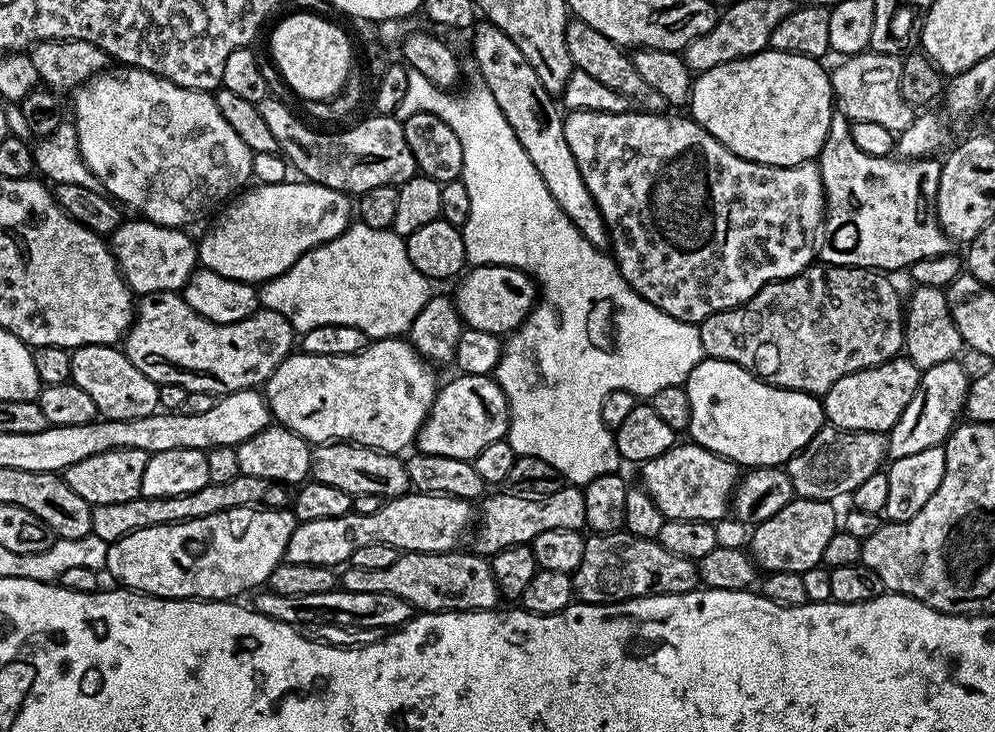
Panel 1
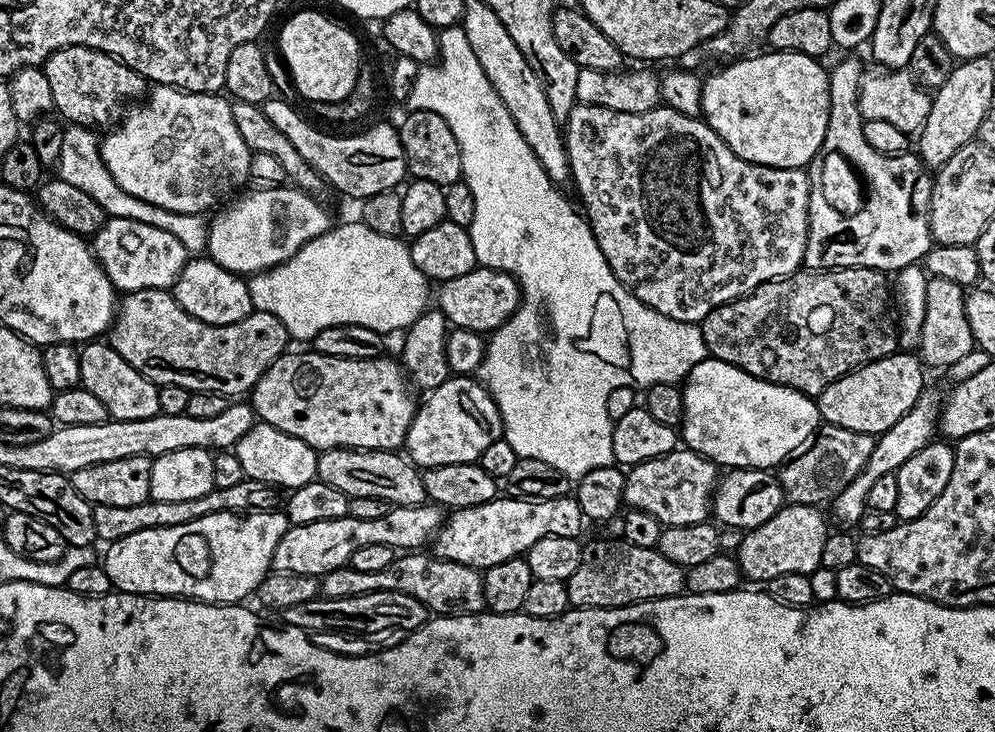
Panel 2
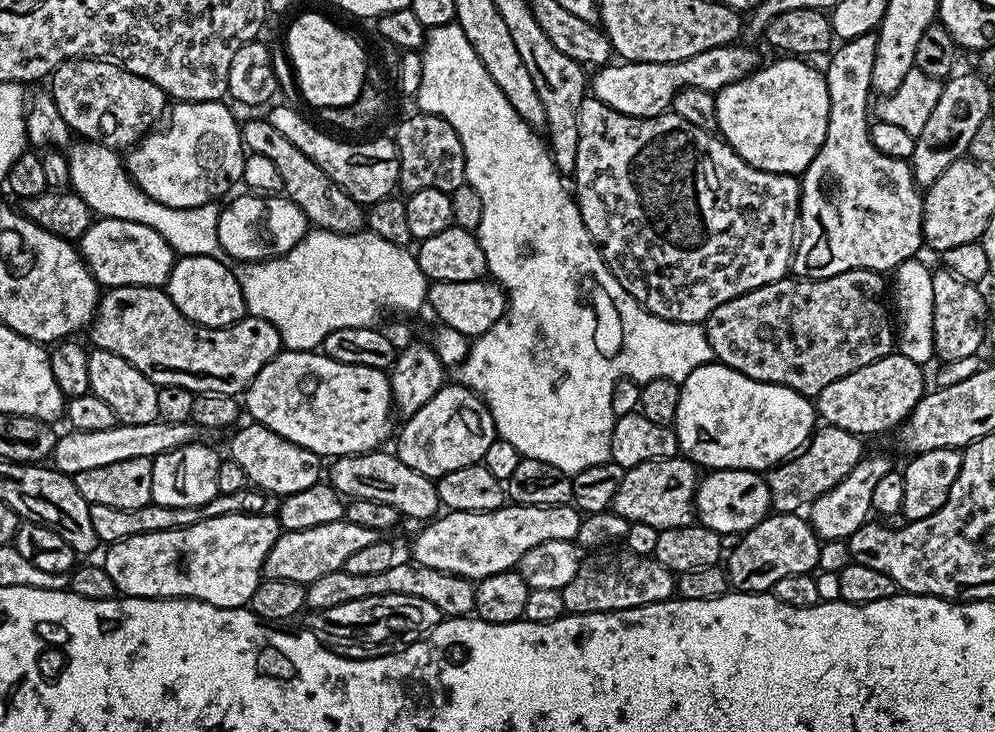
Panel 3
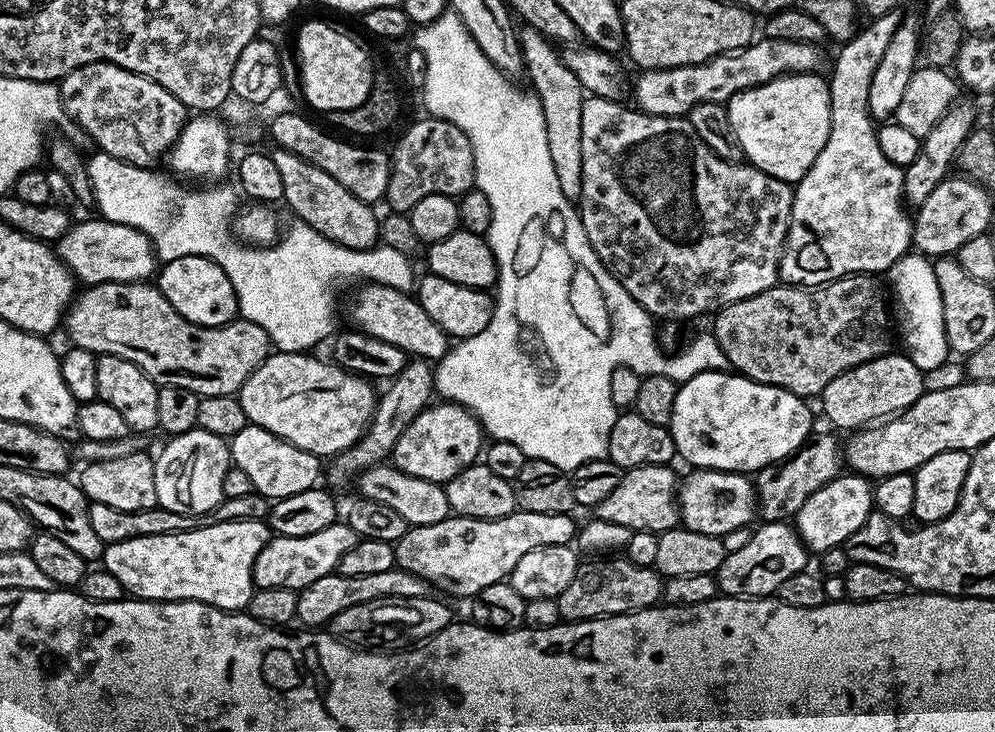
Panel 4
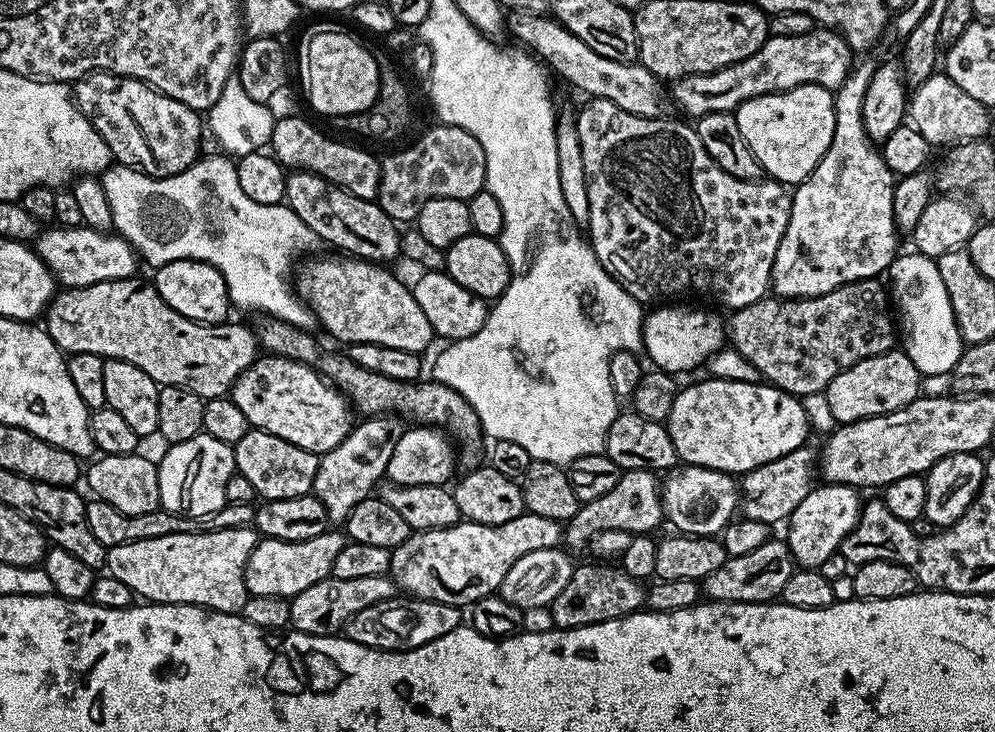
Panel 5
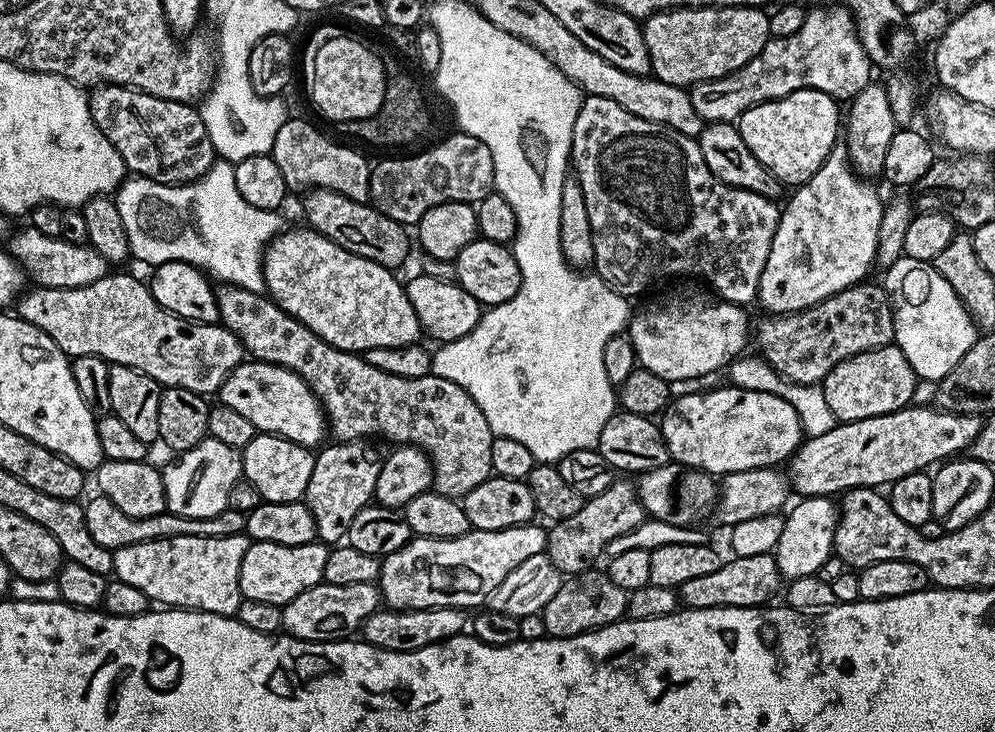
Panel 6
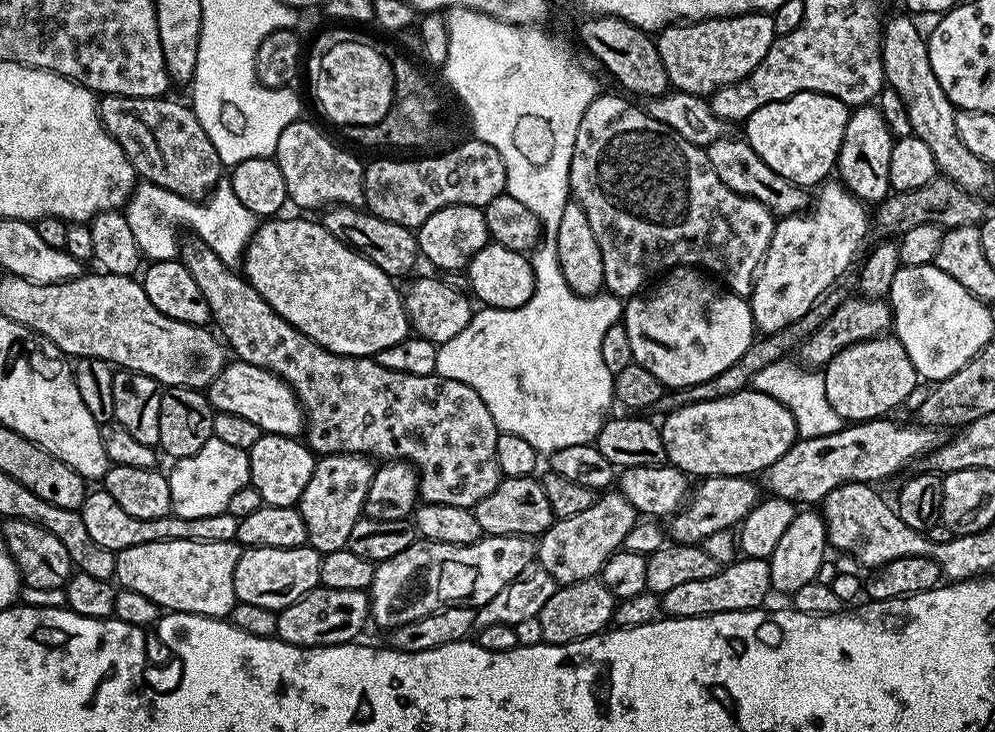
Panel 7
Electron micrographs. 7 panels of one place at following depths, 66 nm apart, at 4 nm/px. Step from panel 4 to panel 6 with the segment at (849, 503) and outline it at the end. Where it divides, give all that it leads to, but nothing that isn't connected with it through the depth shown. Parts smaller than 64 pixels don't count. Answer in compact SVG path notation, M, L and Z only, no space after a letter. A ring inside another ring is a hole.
M805 496L797 501L796 505L793 503L787 509L782 536L774 551L778 570L785 581L817 575L819 567L834 555L832 543L836 527L840 525L840 513L835 499L827 496Z

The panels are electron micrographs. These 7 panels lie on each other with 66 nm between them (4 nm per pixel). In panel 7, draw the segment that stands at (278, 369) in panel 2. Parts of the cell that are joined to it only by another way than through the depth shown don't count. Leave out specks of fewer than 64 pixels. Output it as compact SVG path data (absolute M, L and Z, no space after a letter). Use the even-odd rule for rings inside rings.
M233 359L225 363L214 382L208 385L206 395L216 412L239 414L249 422L254 422L254 426L258 426L261 433L299 437L305 431L306 413L300 407L292 387L265 368L250 366L246 362Z

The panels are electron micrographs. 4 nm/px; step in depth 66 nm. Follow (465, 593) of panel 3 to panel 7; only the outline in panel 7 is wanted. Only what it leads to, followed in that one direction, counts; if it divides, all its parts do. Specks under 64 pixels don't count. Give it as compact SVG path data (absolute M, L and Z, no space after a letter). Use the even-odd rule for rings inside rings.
M321 586L298 598L298 602L290 602L290 606L276 613L276 617L276 636L288 644L303 648L351 644L364 627L369 627L370 596L362 590L330 590Z

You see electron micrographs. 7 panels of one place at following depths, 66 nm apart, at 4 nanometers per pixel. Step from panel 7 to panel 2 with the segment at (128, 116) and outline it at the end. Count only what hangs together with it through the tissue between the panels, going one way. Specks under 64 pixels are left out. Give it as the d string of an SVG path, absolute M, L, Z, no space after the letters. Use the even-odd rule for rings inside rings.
M66 46L62 50L54 50L54 54L50 54L50 58L46 58L42 67L46 74L46 82L50 82L53 109L57 113L60 111L59 115L68 124L80 124L83 128L95 129L96 124L115 125L125 111L124 100L133 99L132 101L135 101L137 99L135 96L146 87L144 77L138 75L134 70L130 70L130 66L126 66L115 56L86 46Z

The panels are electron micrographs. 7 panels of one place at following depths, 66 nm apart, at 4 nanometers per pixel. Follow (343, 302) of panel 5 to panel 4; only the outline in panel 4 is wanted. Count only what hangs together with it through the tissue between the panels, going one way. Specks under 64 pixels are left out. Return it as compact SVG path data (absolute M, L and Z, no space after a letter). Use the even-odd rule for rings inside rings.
M364 282L355 289L356 301L349 306L348 312L357 329L367 336L378 338L382 342L390 342L390 346L398 346L408 353L409 357L429 362L437 362L448 352L450 337L422 310L420 301L407 291L391 288L385 284Z

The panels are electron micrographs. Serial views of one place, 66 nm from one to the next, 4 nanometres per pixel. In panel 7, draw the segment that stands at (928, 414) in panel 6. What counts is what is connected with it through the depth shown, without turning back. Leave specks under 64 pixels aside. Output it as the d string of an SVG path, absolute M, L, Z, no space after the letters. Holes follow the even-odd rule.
M881 418L879 420L862 420L849 423L843 428L839 428L834 434L822 434L822 438L797 439L796 443L778 458L768 468L764 469L762 479L763 487L771 495L781 496L788 499L797 506L816 506L824 501L826 494L846 482L862 482L872 484L876 480L884 480L887 476L892 476L895 472L900 472L911 460L919 461L921 458L934 451L942 442L942 432L939 428L928 428L919 422L912 424L895 424L892 418Z

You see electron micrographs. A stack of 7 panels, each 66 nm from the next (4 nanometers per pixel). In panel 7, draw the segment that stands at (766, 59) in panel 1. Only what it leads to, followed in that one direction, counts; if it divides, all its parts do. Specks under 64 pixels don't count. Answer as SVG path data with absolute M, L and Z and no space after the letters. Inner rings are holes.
M799 92L789 98L789 100L775 100L750 114L750 118L743 121L743 135L748 144L774 170L774 174L782 174L790 182L799 184L805 190L815 189L829 179L828 175L833 175L836 167L836 159L840 156L842 146L842 134L848 125L849 105L844 104L838 98L827 96L821 92Z

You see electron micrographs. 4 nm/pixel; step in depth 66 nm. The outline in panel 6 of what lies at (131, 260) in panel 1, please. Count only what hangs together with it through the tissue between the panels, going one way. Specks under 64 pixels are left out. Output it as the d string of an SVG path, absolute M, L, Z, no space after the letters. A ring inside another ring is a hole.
M25 226L17 227L6 241L6 250L16 259L16 263L24 269L29 277L36 279L35 283L42 288L77 288L78 286L90 286L90 282L98 282L98 278L109 275L110 265L98 250L92 248L87 243L71 244L66 240L61 240L59 236L42 234L38 229Z

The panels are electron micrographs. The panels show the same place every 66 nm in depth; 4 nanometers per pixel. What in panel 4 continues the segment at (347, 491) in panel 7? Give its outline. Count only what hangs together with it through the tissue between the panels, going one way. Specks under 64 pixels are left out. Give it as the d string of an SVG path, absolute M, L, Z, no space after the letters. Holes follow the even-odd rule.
M419 358L409 359L408 365L393 376L388 388L379 397L375 412L372 413L372 423L368 425L368 431L360 437L358 443L350 446L345 452L340 453L331 461L332 469L327 469L326 476L329 476L336 484L344 484L348 479L359 477L360 473L375 464L383 464L389 459L406 426L414 422L418 413L429 407L434 396L434 375L432 376L433 365L429 361Z

